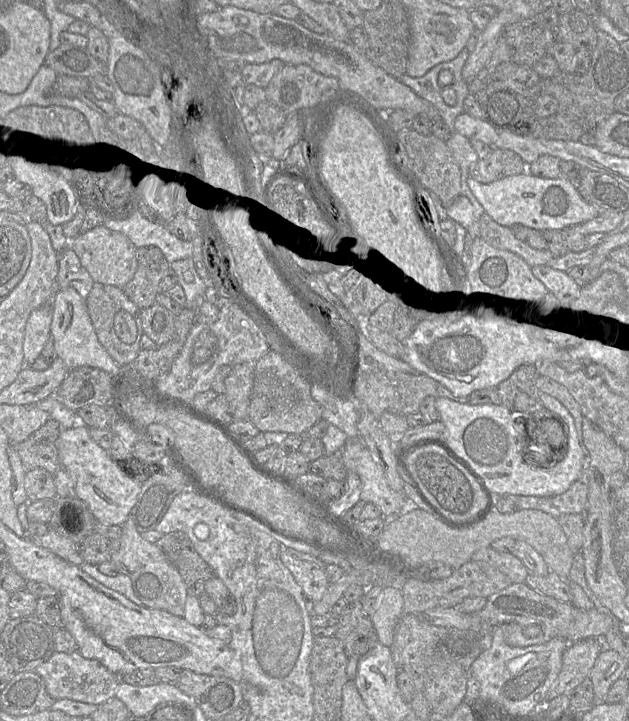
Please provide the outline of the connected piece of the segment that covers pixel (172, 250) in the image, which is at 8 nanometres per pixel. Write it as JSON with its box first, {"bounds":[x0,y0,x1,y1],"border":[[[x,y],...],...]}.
{"bounds":[103,211,192,263],"border":[[[135,211],[125,220],[105,218],[103,225],[127,236],[137,247],[158,247],[169,263],[192,258],[191,241],[181,240],[173,235],[162,223]]]}

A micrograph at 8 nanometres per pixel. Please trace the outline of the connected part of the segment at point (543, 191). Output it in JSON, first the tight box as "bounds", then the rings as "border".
{"bounds":[467,172,603,231],"border":[[[525,172],[491,183],[480,183],[468,177],[467,184],[479,203],[495,222],[502,226],[524,225],[539,231],[562,230],[598,216],[603,210],[585,201],[574,183],[566,177],[539,178]]]}

